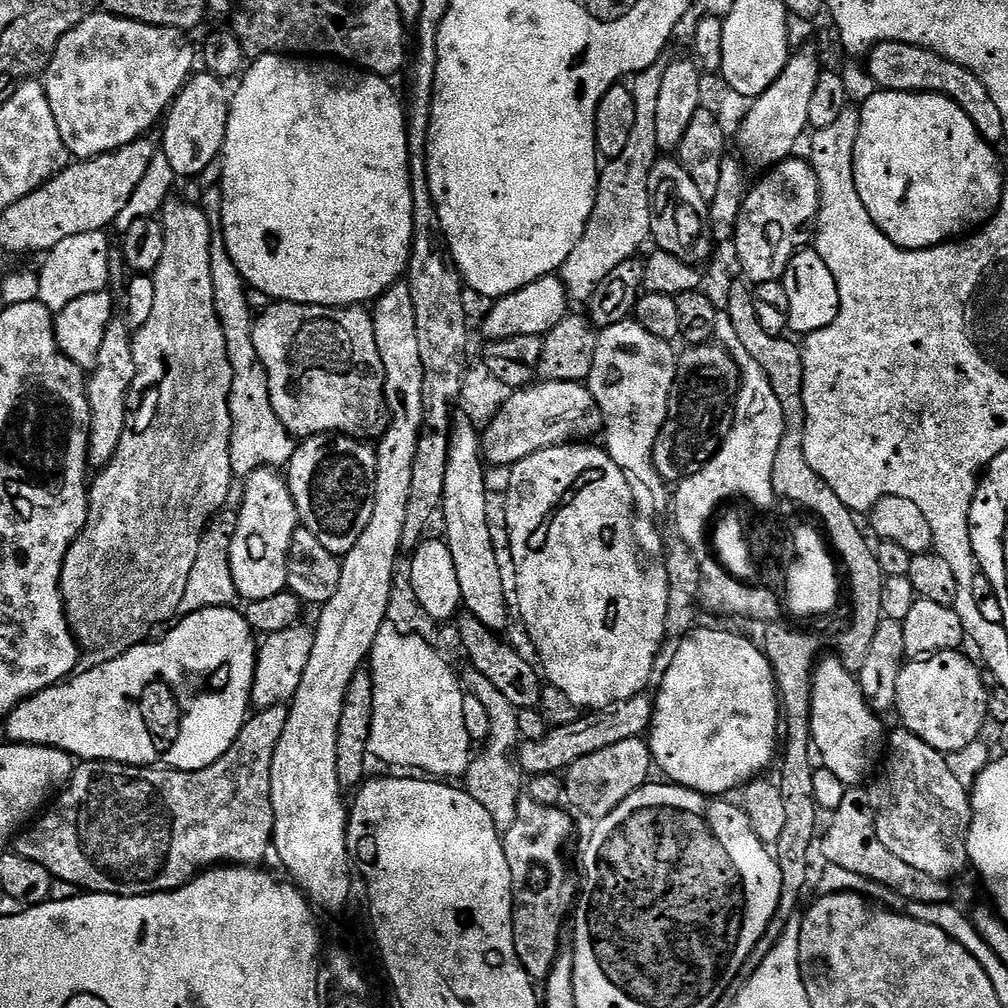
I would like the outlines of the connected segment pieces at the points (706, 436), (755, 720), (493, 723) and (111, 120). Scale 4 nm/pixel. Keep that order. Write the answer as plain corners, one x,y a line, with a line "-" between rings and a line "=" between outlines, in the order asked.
719,343
693,344
683,350
685,352
681,351
676,361
676,374
679,380
672,388
668,417
652,451
654,466
666,482
679,482
697,476
716,457
717,450
724,445
724,439
732,428
732,421
736,415
736,395
740,389
740,367
=
696,626
685,638
678,649
678,654
674,657
674,662
670,665
670,670
664,676
659,677
660,693
654,696
654,711
652,714
652,726
650,729
650,747
652,749
652,759
655,767
665,772
667,779
671,783
679,784
681,788
689,788
695,792
701,792
703,796
723,797
724,792
732,792
757,779
768,767
773,764
778,756
778,737
782,732
782,709
780,707
780,694
776,690
776,679
774,670
766,658
763,647
752,640
747,640
744,636
739,636
736,632
727,632
724,628
701,628
=
474,670
463,673
462,684
467,695
478,698
478,702
482,702
482,707
486,709
486,714
490,714
490,734
481,747
485,748
481,752
479,749
473,755
470,766
462,778
462,787
470,794
470,798
474,798
474,802
478,802
478,806
486,809
486,814
490,814
490,822
494,822
496,829
503,834
510,830
510,826
514,826
518,802
522,795
522,773
514,755
514,749
522,740
520,720
516,717
519,716
518,710
489,680
482,678
482,674
=
97,10
60,39
42,73
42,83
50,110
54,110
54,122
58,122
58,134
62,134
62,142
76,160
92,160
133,144
161,123
198,64
197,49
184,36
187,35
178,28
159,28

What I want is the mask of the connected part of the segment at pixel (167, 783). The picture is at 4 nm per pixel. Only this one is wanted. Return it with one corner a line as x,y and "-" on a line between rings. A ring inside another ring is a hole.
284,704
272,705
249,715
248,719
244,721
238,738
234,738
230,750
226,750
226,754
222,754
222,758
218,758
218,762
193,772
178,772
174,768
163,766
119,764
109,760
86,760
77,763
72,779
68,781
63,791
55,797
51,807
35,822
29,823
15,837
14,850
22,858
30,858
30,862
38,862
38,866
46,866
46,870
53,878
62,882
72,882
82,888
85,893
105,892
115,896
149,896
155,892
172,892
176,888
181,888
183,884
188,884
193,877
200,875
201,872
209,868
259,865
264,859
266,848
272,846
274,816
270,802
270,766
274,766
274,750
278,746
278,738
282,738
282,730
286,730
287,717
288,710

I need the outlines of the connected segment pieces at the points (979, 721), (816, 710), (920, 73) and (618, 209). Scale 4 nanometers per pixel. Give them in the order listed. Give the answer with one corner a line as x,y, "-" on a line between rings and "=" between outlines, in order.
957,650
954,652
939,652
933,656
925,656
923,660
913,660
905,663
902,674
898,674
898,694
896,695
895,711
900,712
899,723
907,728
909,732
913,732
918,738
922,738
922,742
926,742
930,746
934,746
934,750
947,754
948,765
950,771
954,773
954,778
958,778
958,782
962,782
962,786
971,790
976,784
976,779
982,774
982,770
986,770
986,766
990,763
990,755
988,756
988,748
982,741
976,740
980,736
980,731
984,728
984,719
989,719
990,713
988,710
988,697
990,695
989,689
984,689
984,680
980,677
980,672
963,656
963,651
=
823,657
815,665
811,696
813,747
821,765
835,774
845,787
861,787
864,780
875,773
874,768
877,769
886,748
886,731
880,720
866,702
859,679
839,657
=
882,42
867,53
866,71
868,77
876,83
877,89
886,92
933,92
939,96
950,98
974,122
978,134
986,143
993,146
999,145
999,140
1006,132
1006,126
1002,122
1002,114
998,111
998,105
994,98
990,98
990,90
978,82
970,70
958,66
958,62
950,62
945,56
939,56
928,48
919,48
913,44
902,42
=
660,66
646,68
631,81
636,111
634,131
630,133
622,154
599,169
594,210
578,246
570,250
570,258
566,258
558,273
569,301
588,302
616,266
633,259
638,253
636,251
644,243
649,243
652,235
652,192
648,186
648,175
658,159
654,114
658,110
658,90
662,90
663,73
664,68

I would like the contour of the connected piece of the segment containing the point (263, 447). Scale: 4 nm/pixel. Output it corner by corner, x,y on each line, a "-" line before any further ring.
217,279
214,302
222,330
226,334
226,350
232,367
232,393
228,405
232,415
232,475
236,478
246,478
251,472
259,472
266,467
283,469
290,462
297,446
297,441
288,433
286,426
278,422
270,402
266,370
258,358
258,350
254,350
254,311
248,305
247,294
243,280

